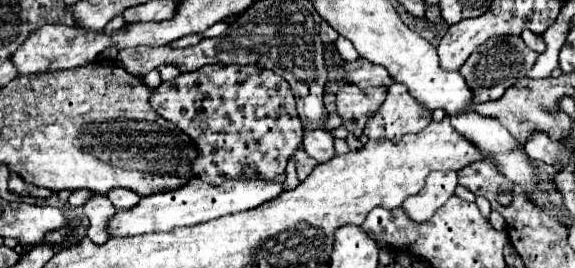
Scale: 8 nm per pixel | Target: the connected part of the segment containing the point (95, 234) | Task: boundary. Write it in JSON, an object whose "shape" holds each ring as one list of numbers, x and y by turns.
{"shape":[[95,195,89,203,85,203,83,209,89,217,89,229,85,235,93,243,105,243,109,239,109,235,105,233,105,221,109,221,109,215,113,215,115,207,109,203,105,195]]}

